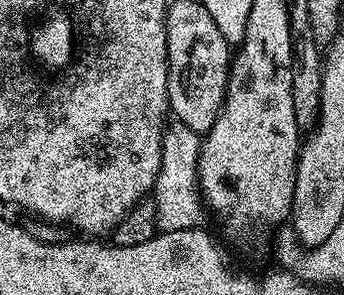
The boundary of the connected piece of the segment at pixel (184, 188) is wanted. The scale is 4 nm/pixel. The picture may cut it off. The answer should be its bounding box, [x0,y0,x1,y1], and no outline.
[151,121,207,232]

